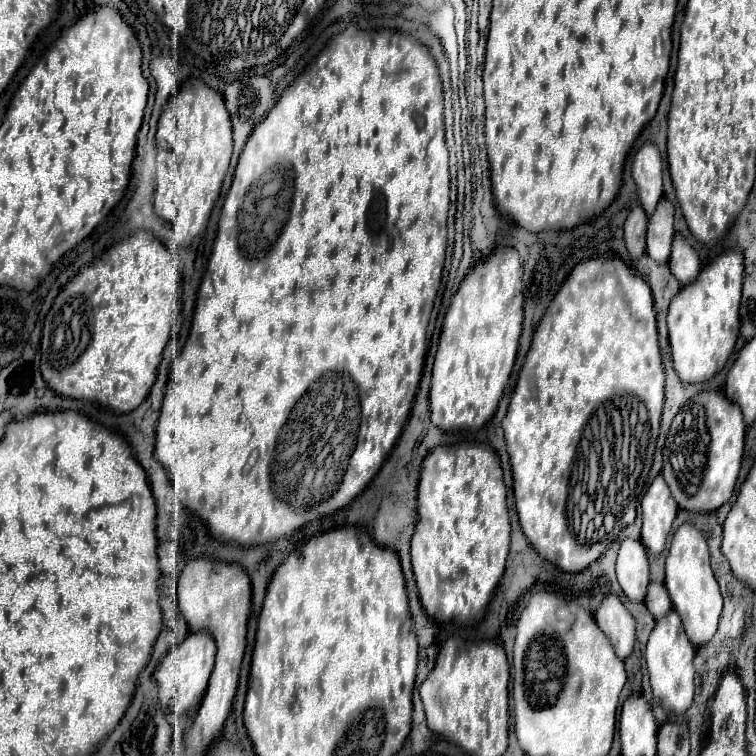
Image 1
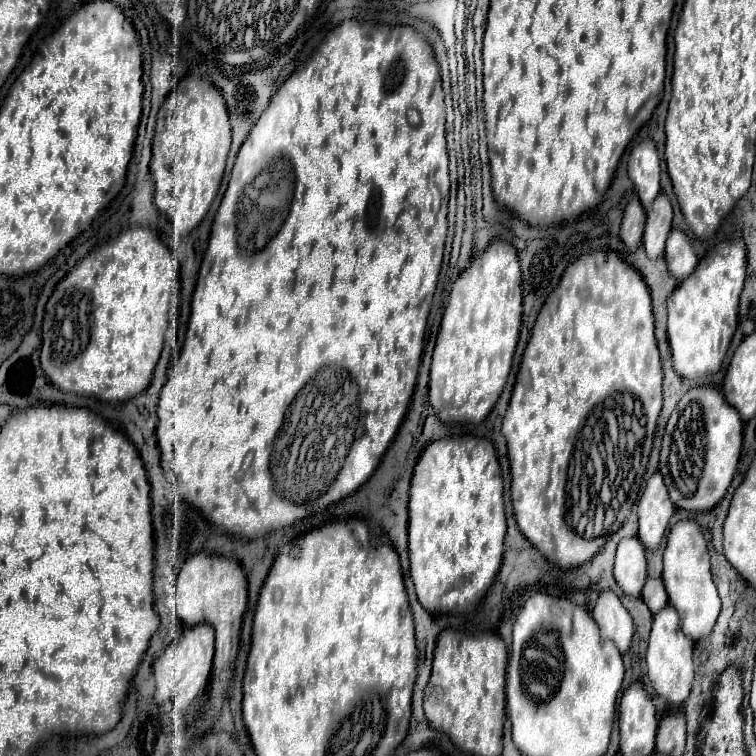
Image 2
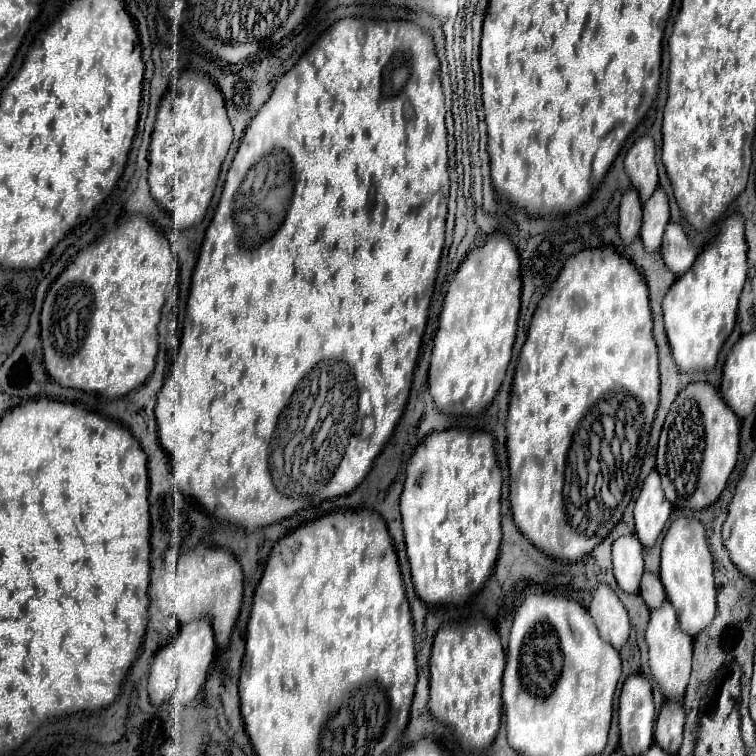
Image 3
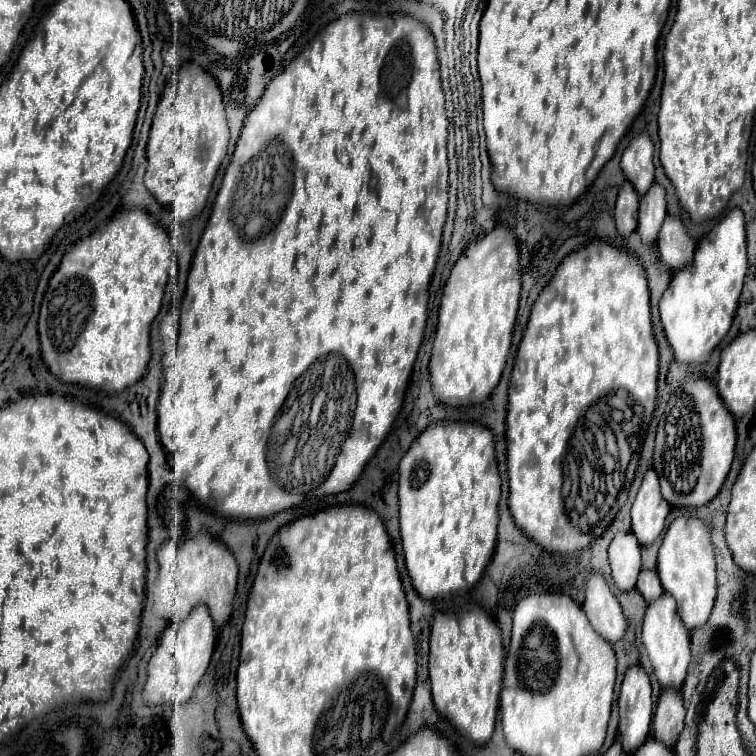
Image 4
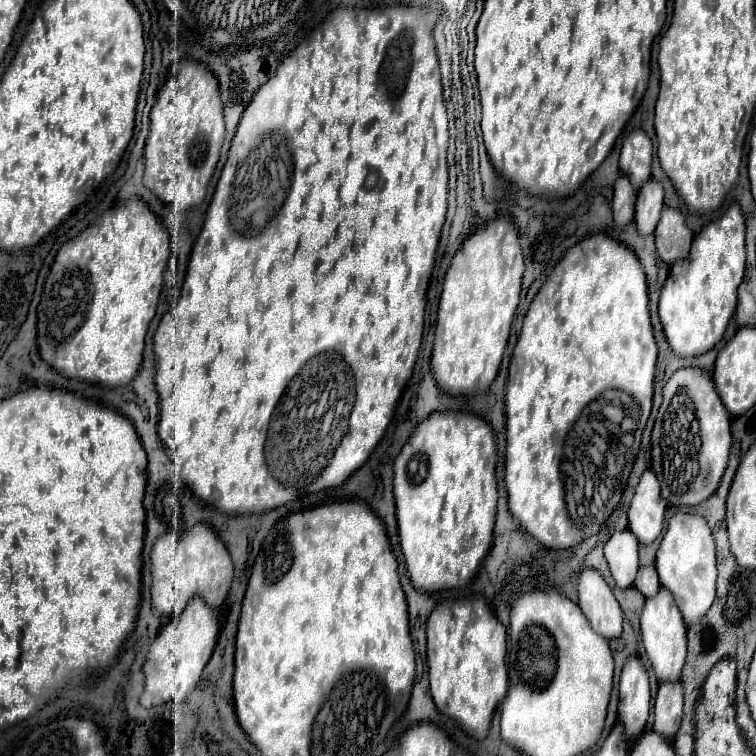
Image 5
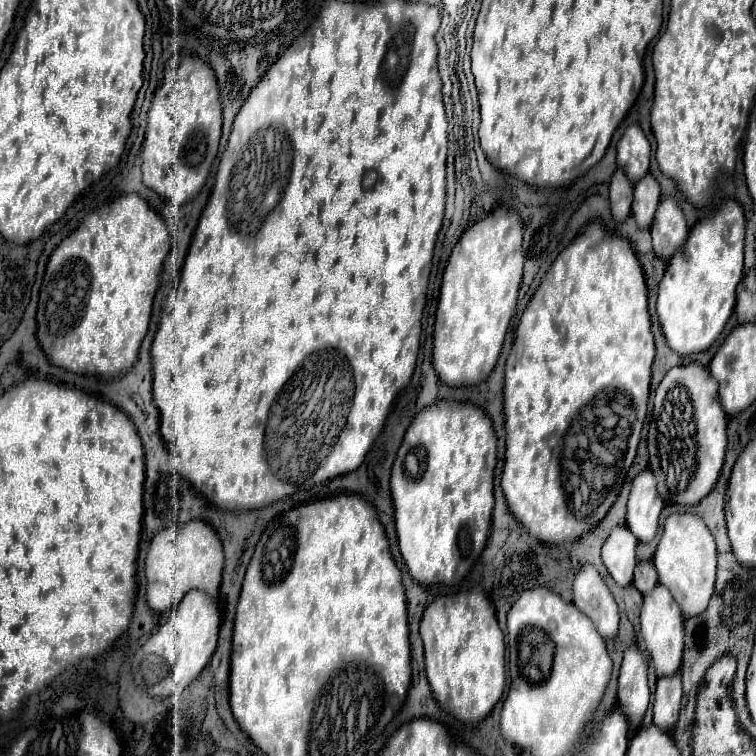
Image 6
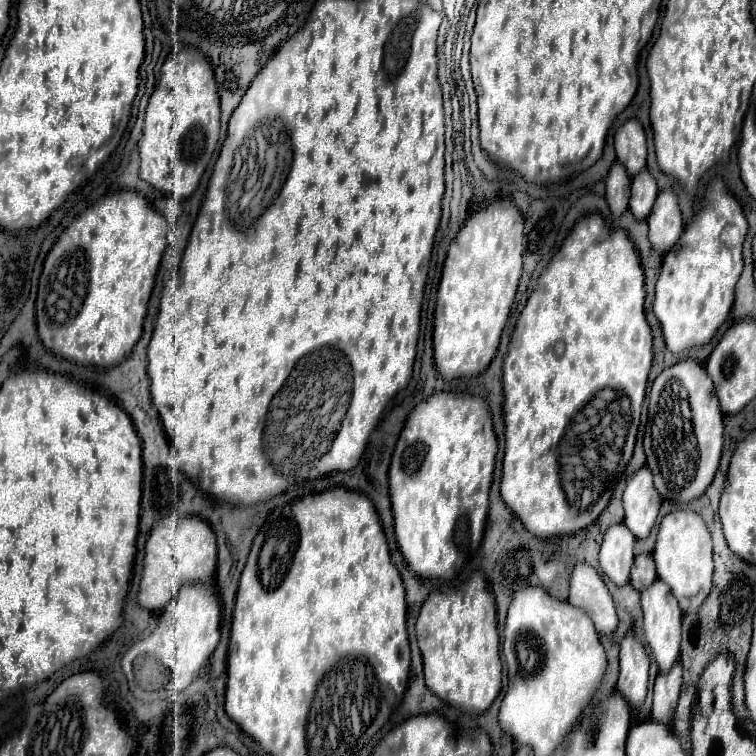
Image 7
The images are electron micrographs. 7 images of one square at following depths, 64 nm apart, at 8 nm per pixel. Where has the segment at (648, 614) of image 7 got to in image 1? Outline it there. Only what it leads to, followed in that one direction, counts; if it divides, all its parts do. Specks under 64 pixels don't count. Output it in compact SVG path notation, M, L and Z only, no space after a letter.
M670 610L666 616L656 620L656 626L648 638L646 646L646 664L650 674L650 686L656 698L660 698L662 706L674 714L682 714L692 704L694 696L694 654L696 648L690 644L684 634L680 616L676 610Z

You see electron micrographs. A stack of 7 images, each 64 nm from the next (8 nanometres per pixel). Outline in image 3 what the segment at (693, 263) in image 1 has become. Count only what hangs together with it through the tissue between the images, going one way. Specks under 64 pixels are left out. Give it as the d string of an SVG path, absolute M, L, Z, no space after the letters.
M670 222L666 232L664 232L664 240L662 240L662 258L664 258L664 264L676 274L684 274L690 270L692 262L696 260L696 248L692 242L688 242L686 238L686 232L680 224L676 222Z

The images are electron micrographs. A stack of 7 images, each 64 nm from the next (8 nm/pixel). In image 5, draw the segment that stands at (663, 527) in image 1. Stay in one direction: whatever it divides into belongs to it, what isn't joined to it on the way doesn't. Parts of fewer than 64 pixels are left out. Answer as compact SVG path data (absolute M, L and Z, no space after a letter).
M644 470L628 510L628 528L640 544L652 544L664 524L666 502L660 496L660 484L652 470Z

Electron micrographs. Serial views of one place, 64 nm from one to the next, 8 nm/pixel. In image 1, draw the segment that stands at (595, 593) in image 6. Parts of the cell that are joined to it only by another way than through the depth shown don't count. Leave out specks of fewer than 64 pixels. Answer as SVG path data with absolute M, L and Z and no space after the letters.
M616 594L606 596L600 608L596 610L594 620L598 628L606 634L606 638L612 642L616 654L620 658L626 658L634 648L636 634L634 634L634 618L620 602L620 598Z

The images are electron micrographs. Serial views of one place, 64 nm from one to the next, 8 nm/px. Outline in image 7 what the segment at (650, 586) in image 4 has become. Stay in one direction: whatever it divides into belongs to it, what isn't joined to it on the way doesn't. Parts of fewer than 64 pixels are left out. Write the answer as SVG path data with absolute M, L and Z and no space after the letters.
M640 554L634 560L632 566L632 576L630 576L630 584L636 590L642 590L644 586L650 586L656 580L656 566L650 554Z

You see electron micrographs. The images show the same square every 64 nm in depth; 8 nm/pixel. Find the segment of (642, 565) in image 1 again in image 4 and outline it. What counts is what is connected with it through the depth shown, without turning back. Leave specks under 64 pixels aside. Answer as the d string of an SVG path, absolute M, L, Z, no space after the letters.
M618 532L608 548L612 578L618 590L632 590L640 572L640 544L632 532Z

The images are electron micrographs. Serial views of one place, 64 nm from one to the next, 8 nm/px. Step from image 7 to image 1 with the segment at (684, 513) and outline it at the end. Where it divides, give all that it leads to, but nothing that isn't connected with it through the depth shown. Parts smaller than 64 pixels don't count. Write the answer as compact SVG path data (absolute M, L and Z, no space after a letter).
M690 522L678 526L678 530L672 536L670 550L666 556L666 590L670 594L674 610L680 614L684 632L688 634L690 642L696 646L706 644L718 626L718 618L722 612L722 594L718 590L718 582L710 568L708 558L708 544L704 534Z

